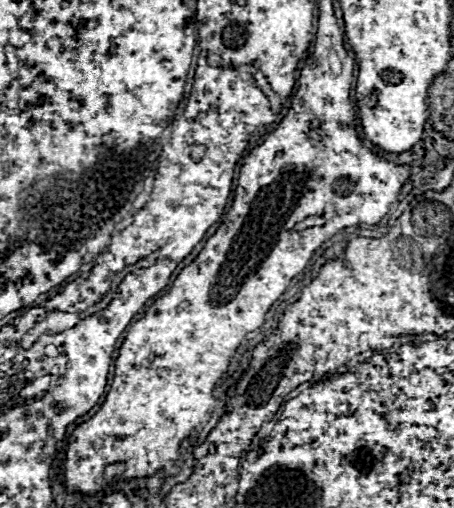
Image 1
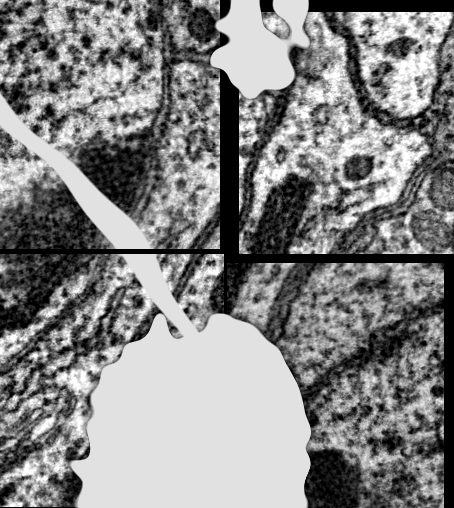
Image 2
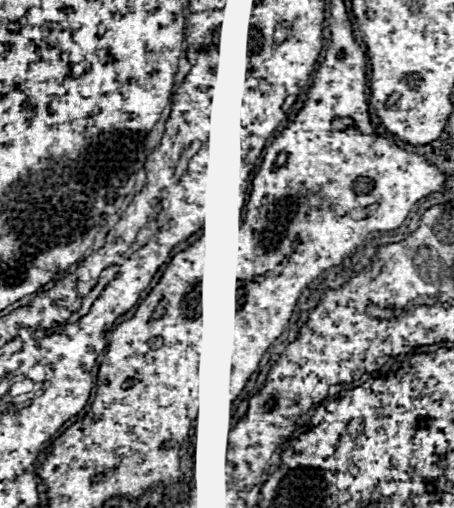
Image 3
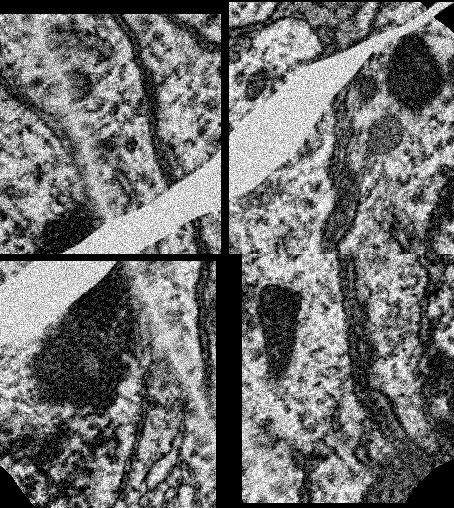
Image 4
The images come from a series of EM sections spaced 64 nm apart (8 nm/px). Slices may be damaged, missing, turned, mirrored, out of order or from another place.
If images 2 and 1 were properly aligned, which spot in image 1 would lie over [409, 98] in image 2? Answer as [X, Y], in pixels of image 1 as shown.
[401, 129]

